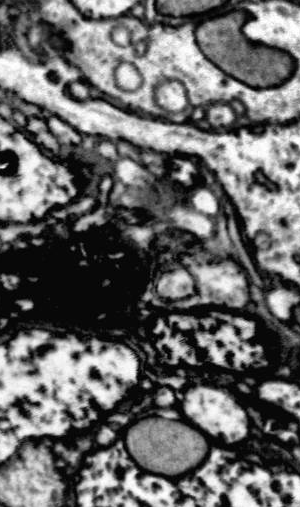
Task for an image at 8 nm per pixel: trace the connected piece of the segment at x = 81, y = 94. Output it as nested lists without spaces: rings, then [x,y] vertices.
[[[76,81],[68,89],[70,89],[70,95],[74,95],[74,99],[88,99],[90,97],[86,81]]]

